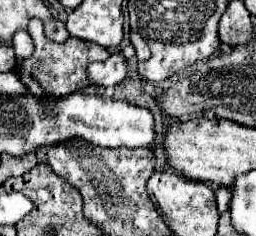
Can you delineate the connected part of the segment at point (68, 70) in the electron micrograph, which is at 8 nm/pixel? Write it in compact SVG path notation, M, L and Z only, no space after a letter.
M31 19L27 25L27 33L31 35L33 43L35 43L35 51L31 57L23 59L23 67L19 67L17 77L21 79L23 85L29 87L29 91L33 91L33 95L67 95L71 91L81 91L87 89L91 83L87 83L87 65L93 61L105 61L109 57L109 51L97 43L91 41L81 41L75 37L69 37L63 43L53 43L45 37L41 21L39 19Z

